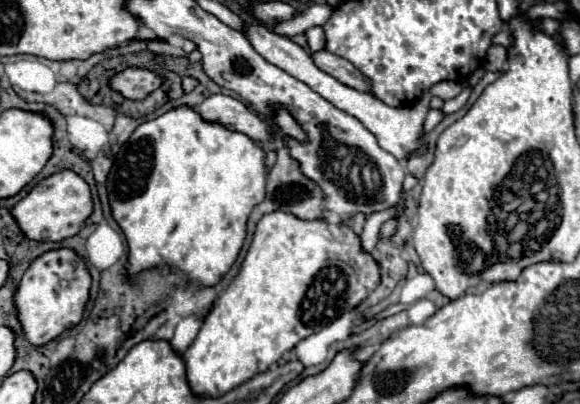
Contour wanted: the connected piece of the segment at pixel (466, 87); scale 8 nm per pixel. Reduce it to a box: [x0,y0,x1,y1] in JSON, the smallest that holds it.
[443,84,471,114]

